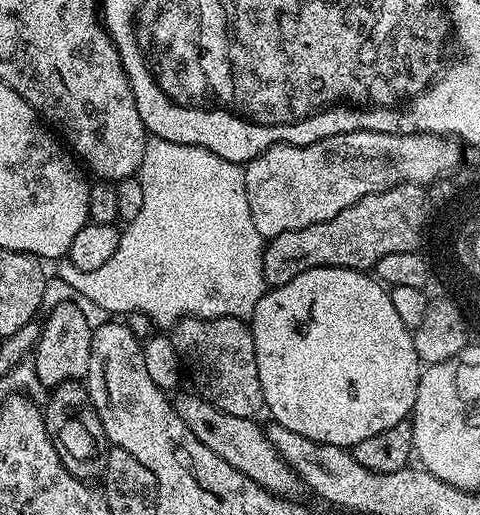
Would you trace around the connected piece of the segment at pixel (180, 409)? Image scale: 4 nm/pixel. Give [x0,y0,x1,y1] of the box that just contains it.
[172,393,304,499]

